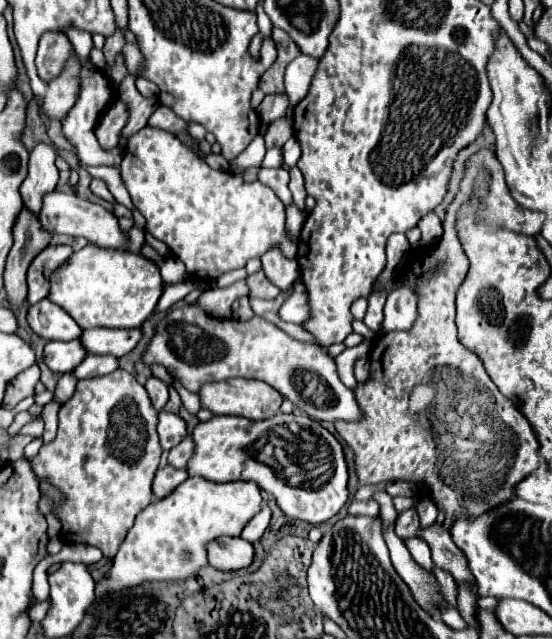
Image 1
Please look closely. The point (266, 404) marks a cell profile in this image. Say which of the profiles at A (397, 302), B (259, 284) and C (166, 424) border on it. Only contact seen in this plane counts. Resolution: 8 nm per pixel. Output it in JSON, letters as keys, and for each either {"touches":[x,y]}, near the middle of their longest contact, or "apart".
{"A":"apart","B":"apart","C":"apart"}

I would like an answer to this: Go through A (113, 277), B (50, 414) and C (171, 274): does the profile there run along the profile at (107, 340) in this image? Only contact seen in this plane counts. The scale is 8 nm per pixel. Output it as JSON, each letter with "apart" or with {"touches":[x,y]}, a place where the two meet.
{"A":{"touches":[112,328]},"B":"apart","C":"apart"}

